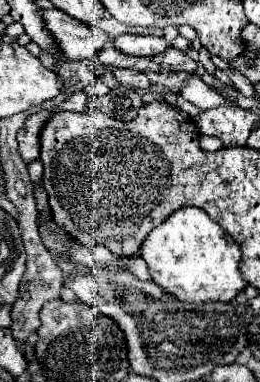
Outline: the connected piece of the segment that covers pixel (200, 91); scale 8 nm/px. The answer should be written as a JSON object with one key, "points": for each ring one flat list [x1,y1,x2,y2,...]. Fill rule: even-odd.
{"points":[[191,75,191,77,183,83,181,95,183,95,189,103,193,103,195,107,199,107,199,109,213,109,213,107,217,107,217,105,235,105,233,101,223,99,217,91,213,91,209,85,205,85,199,75]]}

